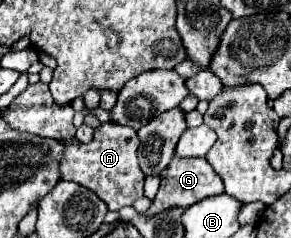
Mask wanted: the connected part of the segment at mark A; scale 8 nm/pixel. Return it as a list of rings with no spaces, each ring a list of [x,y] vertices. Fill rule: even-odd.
[[[104,123],[96,129],[94,139],[90,143],[66,143],[60,159],[62,179],[74,181],[78,185],[94,191],[110,211],[118,211],[124,205],[132,205],[136,199],[144,195],[144,175],[138,171],[138,135],[136,129],[128,125],[112,125]]]

